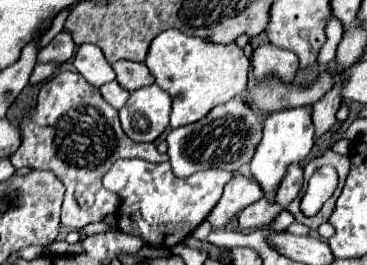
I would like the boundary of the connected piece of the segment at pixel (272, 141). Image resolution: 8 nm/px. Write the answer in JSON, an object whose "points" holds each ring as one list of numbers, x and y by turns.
{"points":[[293,108,273,112,263,120,263,138,257,146,257,152,251,160,251,176,263,188,263,194,269,202,275,202,275,188,285,178,291,164,303,164,315,146,315,134,309,134,311,108]]}

